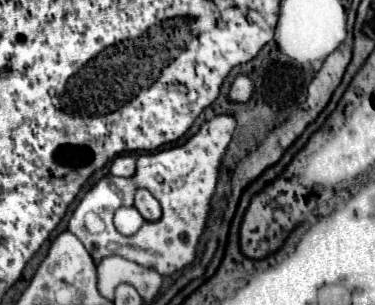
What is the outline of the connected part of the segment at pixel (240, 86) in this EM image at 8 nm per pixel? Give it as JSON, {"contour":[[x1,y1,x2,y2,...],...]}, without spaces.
{"contour":[[238,74,230,86,228,100,244,104,252,98,252,94,254,94,254,80,248,74]]}

